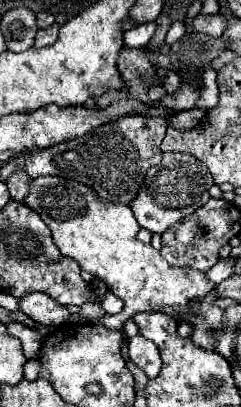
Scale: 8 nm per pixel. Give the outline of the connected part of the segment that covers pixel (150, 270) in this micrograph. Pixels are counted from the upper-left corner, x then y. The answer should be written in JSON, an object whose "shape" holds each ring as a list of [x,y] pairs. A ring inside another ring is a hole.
{"shape":[[[38,177],[32,183],[30,195],[24,203],[50,227],[54,245],[64,257],[74,259],[80,269],[104,281],[108,289],[124,301],[124,309],[118,315],[106,315],[98,323],[120,331],[124,321],[134,313],[170,307],[194,327],[190,337],[194,345],[202,347],[204,351],[216,351],[216,337],[224,329],[224,311],[214,305],[218,299],[214,293],[216,283],[212,283],[206,273],[192,267],[170,267],[158,249],[154,249],[150,243],[142,243],[136,237],[140,225],[128,205],[102,201],[90,187],[62,177]],[[192,301],[198,301],[198,305],[192,307]]]}

